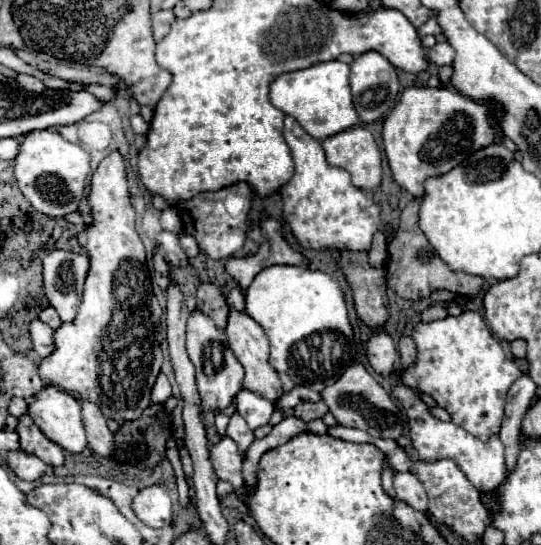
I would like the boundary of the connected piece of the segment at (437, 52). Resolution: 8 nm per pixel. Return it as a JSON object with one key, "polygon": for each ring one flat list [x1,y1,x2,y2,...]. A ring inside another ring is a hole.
{"polygon":[[439,42,429,50,429,62,433,62,435,66,449,66,453,62,455,50,447,44,447,42]]}

